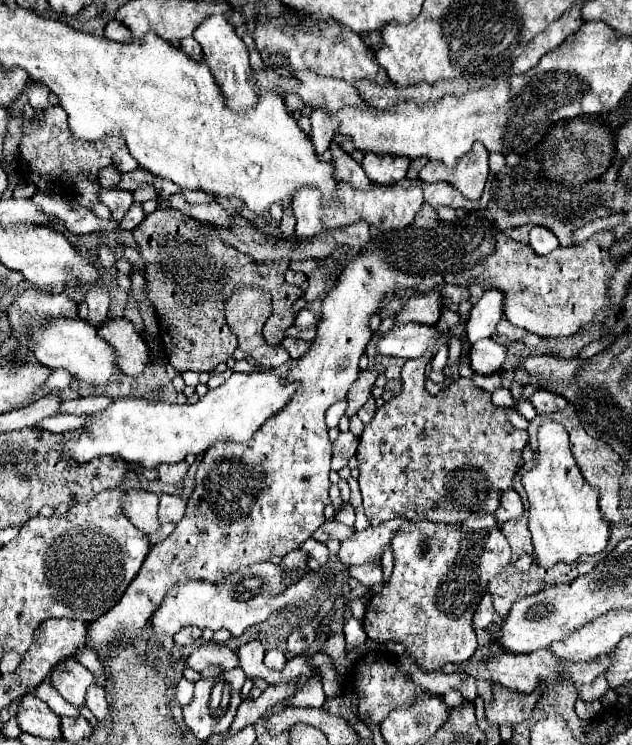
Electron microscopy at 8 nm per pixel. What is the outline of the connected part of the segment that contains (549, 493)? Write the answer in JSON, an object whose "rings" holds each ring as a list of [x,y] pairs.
{"rings":[[[556,421],[542,423],[538,431],[538,463],[522,475],[522,485],[530,503],[528,529],[532,533],[532,543],[540,565],[574,565],[582,555],[598,555],[606,549],[612,535],[612,525],[602,519],[598,493],[584,481],[572,457],[568,431],[564,425]]]}

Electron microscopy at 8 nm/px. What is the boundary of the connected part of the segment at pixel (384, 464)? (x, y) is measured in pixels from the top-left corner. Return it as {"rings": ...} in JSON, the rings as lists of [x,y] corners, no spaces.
{"rings":[[[416,359],[416,361],[406,361],[404,369],[402,369],[402,381],[404,381],[404,387],[398,395],[394,395],[388,403],[384,403],[370,425],[364,427],[364,433],[360,437],[360,445],[358,445],[358,453],[356,453],[356,461],[358,461],[358,469],[360,469],[360,479],[358,479],[358,485],[360,485],[360,491],[362,491],[362,499],[364,499],[364,513],[366,517],[370,519],[372,527],[382,523],[382,521],[388,521],[388,519],[408,519],[408,521],[436,521],[436,523],[462,523],[464,519],[468,519],[472,513],[474,515],[484,515],[484,513],[494,513],[494,509],[498,507],[498,501],[500,501],[500,493],[510,489],[512,487],[512,479],[514,479],[514,473],[516,469],[524,463],[522,461],[522,449],[526,447],[528,443],[528,433],[526,431],[518,431],[510,425],[510,421],[506,419],[506,409],[504,407],[494,407],[492,401],[490,401],[490,393],[474,387],[472,379],[456,379],[452,381],[442,393],[438,395],[430,395],[426,389],[424,389],[424,381],[426,381],[426,375],[424,375],[424,367],[426,363],[422,359]]]}

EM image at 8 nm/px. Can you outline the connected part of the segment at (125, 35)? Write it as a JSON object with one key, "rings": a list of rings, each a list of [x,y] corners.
{"rings":[[[110,21],[110,23],[106,25],[104,37],[106,37],[106,39],[112,39],[112,41],[122,41],[122,43],[132,43],[132,41],[136,41],[136,39],[132,37],[132,33],[128,31],[128,27],[124,27],[120,21]]]}

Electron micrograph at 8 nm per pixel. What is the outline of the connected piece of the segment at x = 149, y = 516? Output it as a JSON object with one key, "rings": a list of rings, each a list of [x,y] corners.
{"rings":[[[128,489],[126,497],[122,501],[122,509],[126,517],[138,527],[144,529],[148,535],[156,533],[160,523],[158,523],[158,495],[142,491],[142,489]]]}

